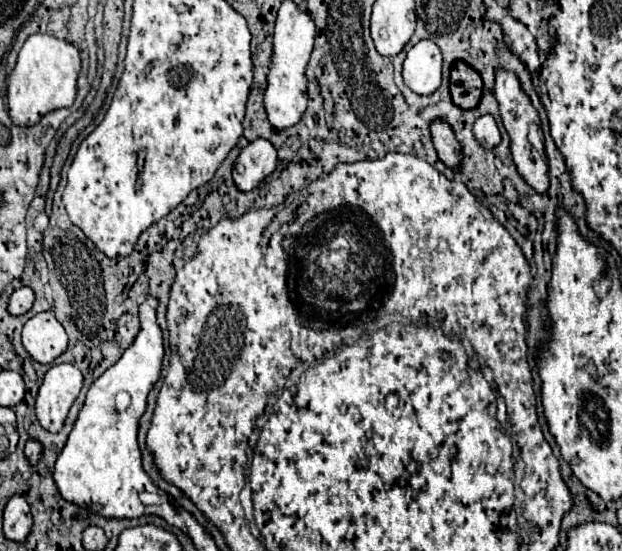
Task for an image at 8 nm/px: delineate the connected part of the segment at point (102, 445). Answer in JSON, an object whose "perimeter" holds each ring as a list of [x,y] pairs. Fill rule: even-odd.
{"perimeter":[[[145,297],[145,301],[139,305],[139,333],[135,337],[135,341],[127,347],[127,351],[121,355],[121,359],[109,367],[87,391],[87,399],[85,405],[75,421],[73,431],[69,433],[69,439],[63,447],[63,451],[57,457],[55,463],[55,483],[61,491],[61,495],[67,501],[73,501],[97,515],[103,517],[117,517],[117,519],[133,519],[133,517],[141,517],[141,515],[159,515],[163,517],[169,525],[179,527],[183,533],[187,531],[185,525],[185,509],[175,507],[171,501],[163,501],[161,505],[149,505],[145,507],[139,501],[139,477],[149,477],[143,471],[143,463],[141,463],[141,451],[139,451],[139,443],[137,443],[137,429],[139,429],[139,419],[147,409],[147,395],[153,389],[153,385],[157,383],[159,375],[161,375],[161,367],[163,367],[163,333],[161,327],[157,323],[157,305],[159,299],[157,297]],[[127,391],[133,397],[133,403],[125,409],[125,411],[117,411],[115,407],[115,397],[117,393]]]}

